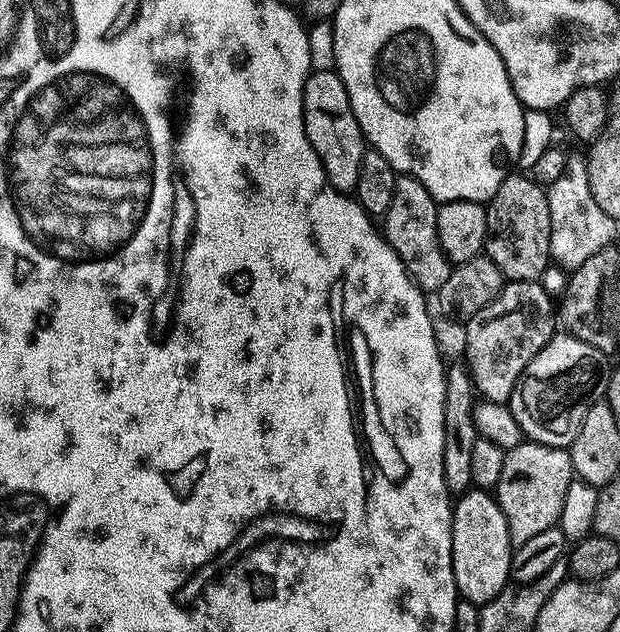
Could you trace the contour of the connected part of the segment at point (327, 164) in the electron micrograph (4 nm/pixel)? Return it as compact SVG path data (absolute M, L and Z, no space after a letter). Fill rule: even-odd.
M311 71L302 91L302 113L308 142L312 142L312 150L316 150L324 166L326 180L339 194L353 193L360 178L360 162L368 148L364 143L362 127L356 122L348 90L338 77L337 71Z

